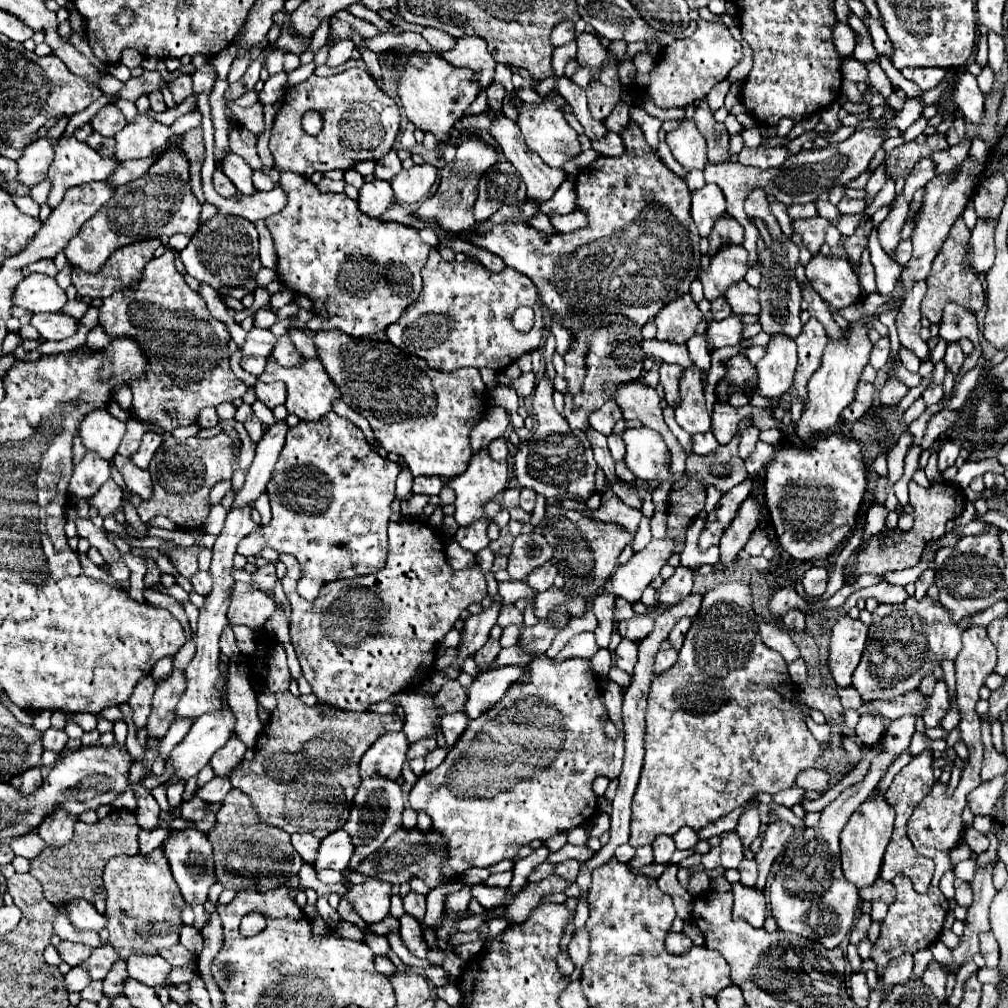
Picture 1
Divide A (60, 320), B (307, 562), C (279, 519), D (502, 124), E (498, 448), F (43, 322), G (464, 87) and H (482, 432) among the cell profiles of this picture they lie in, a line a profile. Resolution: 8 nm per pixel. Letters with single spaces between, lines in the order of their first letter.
A F
B C
D
E
G
H

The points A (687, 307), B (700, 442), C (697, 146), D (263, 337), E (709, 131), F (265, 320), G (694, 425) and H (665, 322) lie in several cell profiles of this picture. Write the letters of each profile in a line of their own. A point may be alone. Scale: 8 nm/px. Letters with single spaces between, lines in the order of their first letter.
A H
B
C
D
E
F
G

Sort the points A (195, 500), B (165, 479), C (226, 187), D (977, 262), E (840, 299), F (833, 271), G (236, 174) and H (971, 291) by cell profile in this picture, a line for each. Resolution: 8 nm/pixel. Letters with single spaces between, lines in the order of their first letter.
A B
C
D
E F
G
H

